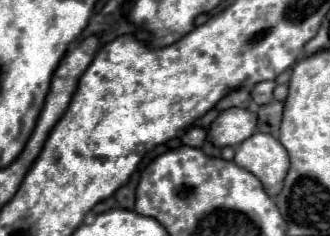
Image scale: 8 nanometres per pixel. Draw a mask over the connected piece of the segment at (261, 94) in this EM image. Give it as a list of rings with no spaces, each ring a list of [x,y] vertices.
[[[260,82],[252,88],[252,102],[262,106],[262,104],[268,104],[272,102],[272,90],[274,90],[276,82]]]

